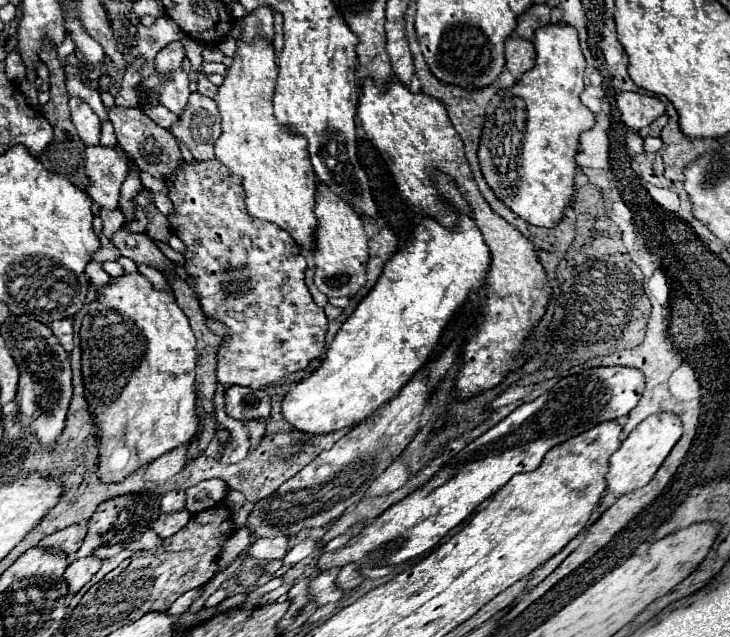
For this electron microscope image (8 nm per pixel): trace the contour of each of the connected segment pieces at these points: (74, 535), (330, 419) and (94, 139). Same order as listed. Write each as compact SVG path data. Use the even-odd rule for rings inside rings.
M72 525L72 527L66 527L62 531L56 531L52 535L46 535L38 545L40 547L62 547L62 551L66 551L66 555L70 553L76 553L82 545L86 537L86 527L84 525Z
M438 173L434 183L450 205L458 209L460 225L444 229L434 219L422 217L422 223L414 229L414 239L392 255L372 291L342 323L322 365L290 387L282 401L282 415L296 431L306 435L302 441L350 429L396 397L424 367L446 323L464 303L468 291L484 283L490 251L482 233L452 179Z
M70 97L70 113L72 113L72 123L80 135L80 139L86 145L98 145L100 143L100 117L96 111L84 103L78 97Z

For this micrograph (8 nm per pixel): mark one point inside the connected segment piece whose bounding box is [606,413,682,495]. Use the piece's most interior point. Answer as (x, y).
(642, 452)

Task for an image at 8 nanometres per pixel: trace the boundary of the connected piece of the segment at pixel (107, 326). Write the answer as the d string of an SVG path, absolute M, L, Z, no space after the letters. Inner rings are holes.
M128 273L124 277L112 279L106 287L102 287L96 295L96 299L90 303L88 313L84 315L82 321L82 329L80 329L80 339L82 339L82 375L84 375L84 387L86 387L86 399L90 403L90 411L94 411L94 419L98 423L100 429L100 439L102 439L102 447L98 451L100 455L100 475L102 481L106 483L120 483L122 479L126 479L130 473L134 473L138 467L152 463L154 459L158 459L160 455L176 449L178 445L194 439L196 431L198 431L198 409L196 409L196 339L194 333L190 329L188 317L182 313L182 309L176 305L174 293L170 291L158 291L154 289L154 285L142 275L142 273Z

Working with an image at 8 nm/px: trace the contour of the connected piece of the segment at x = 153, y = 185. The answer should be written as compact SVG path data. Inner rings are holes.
M141 172L140 180L142 185L152 192L161 192L168 195L168 189L163 180L152 177L146 172Z

